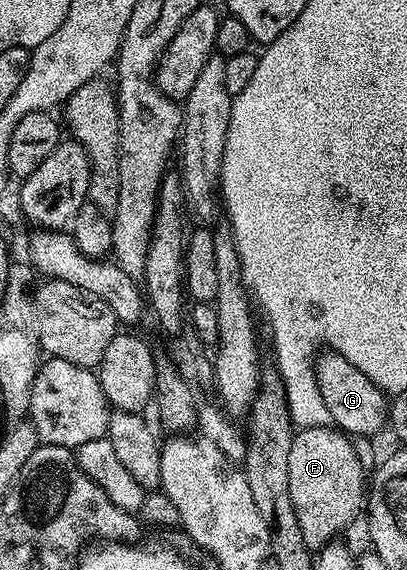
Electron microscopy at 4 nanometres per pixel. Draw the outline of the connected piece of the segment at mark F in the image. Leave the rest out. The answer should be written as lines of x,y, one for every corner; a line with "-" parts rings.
329,426
310,427
309,429
300,429
299,432
293,436
292,446
290,447
290,499
294,503
294,511
298,515
298,527
302,529
302,539
306,541
309,549
319,551
324,548
330,541
337,540
341,536
340,532
355,519
356,516
361,516
362,506
366,501
366,468
359,462
356,454
356,447
353,440
346,436
338,429

